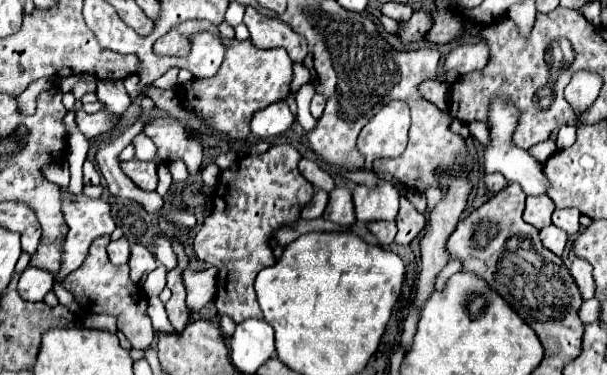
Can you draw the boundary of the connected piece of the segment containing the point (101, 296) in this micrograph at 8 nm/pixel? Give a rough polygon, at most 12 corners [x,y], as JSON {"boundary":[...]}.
{"boundary":[[99,237],[61,285],[91,313],[117,319],[135,349],[155,333],[129,265]]}

